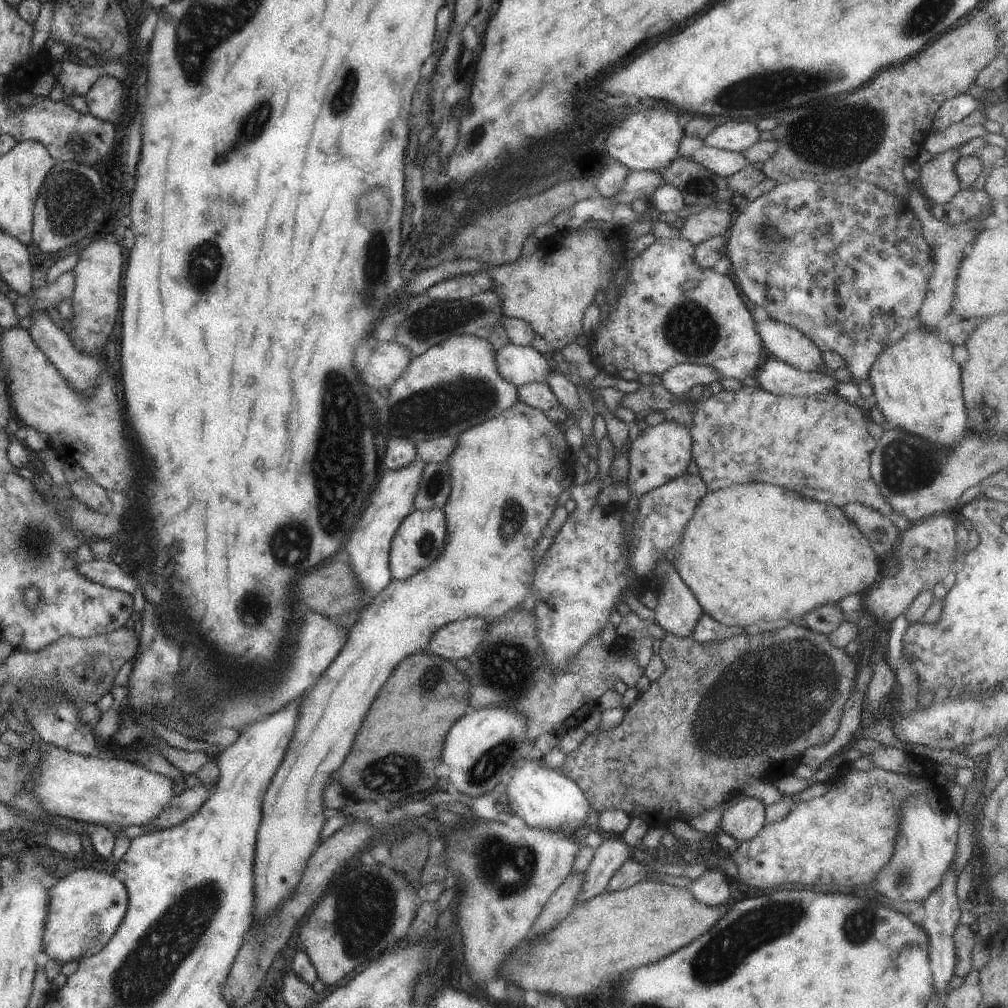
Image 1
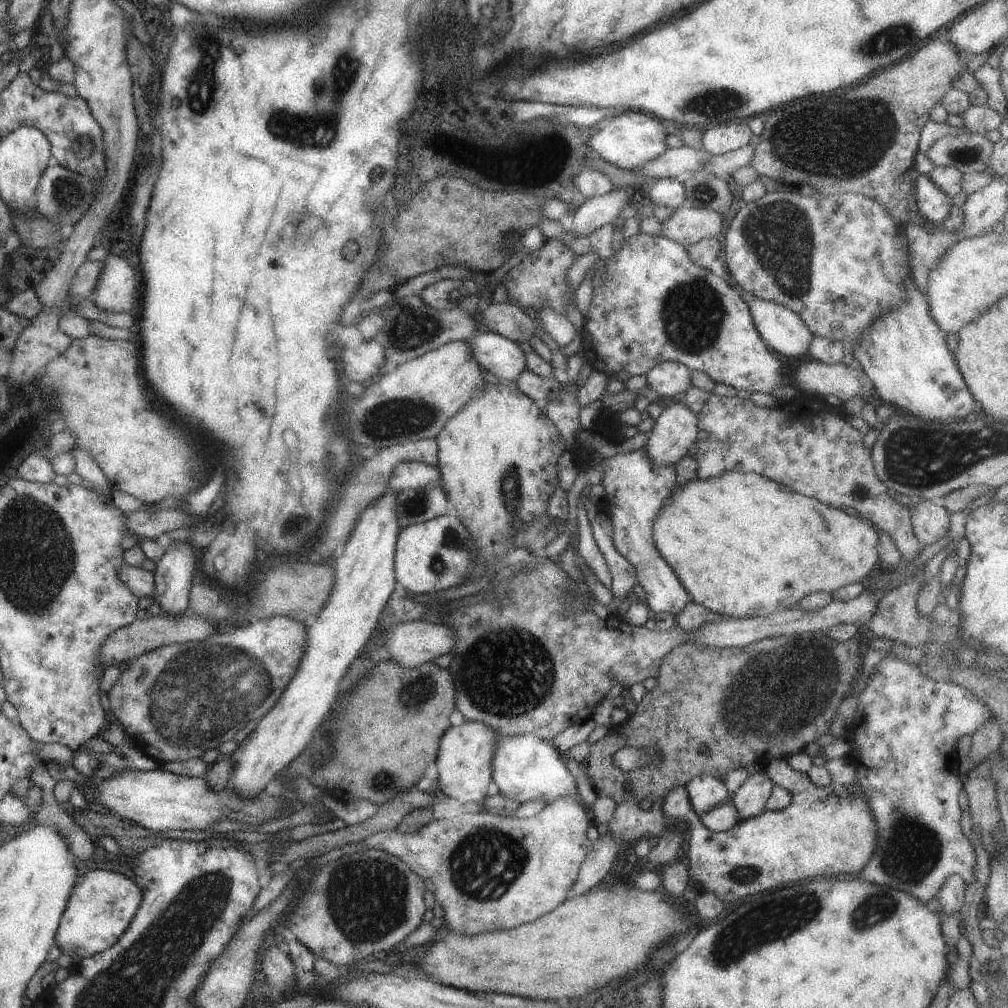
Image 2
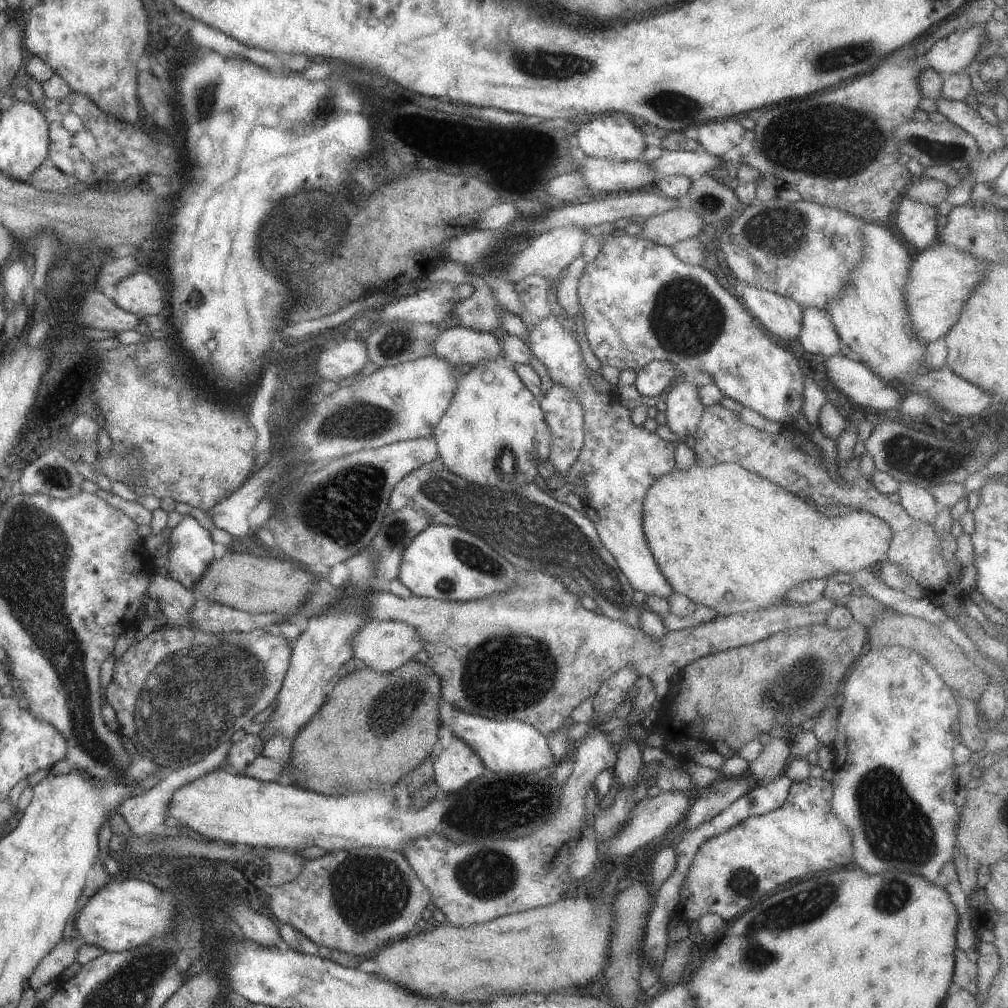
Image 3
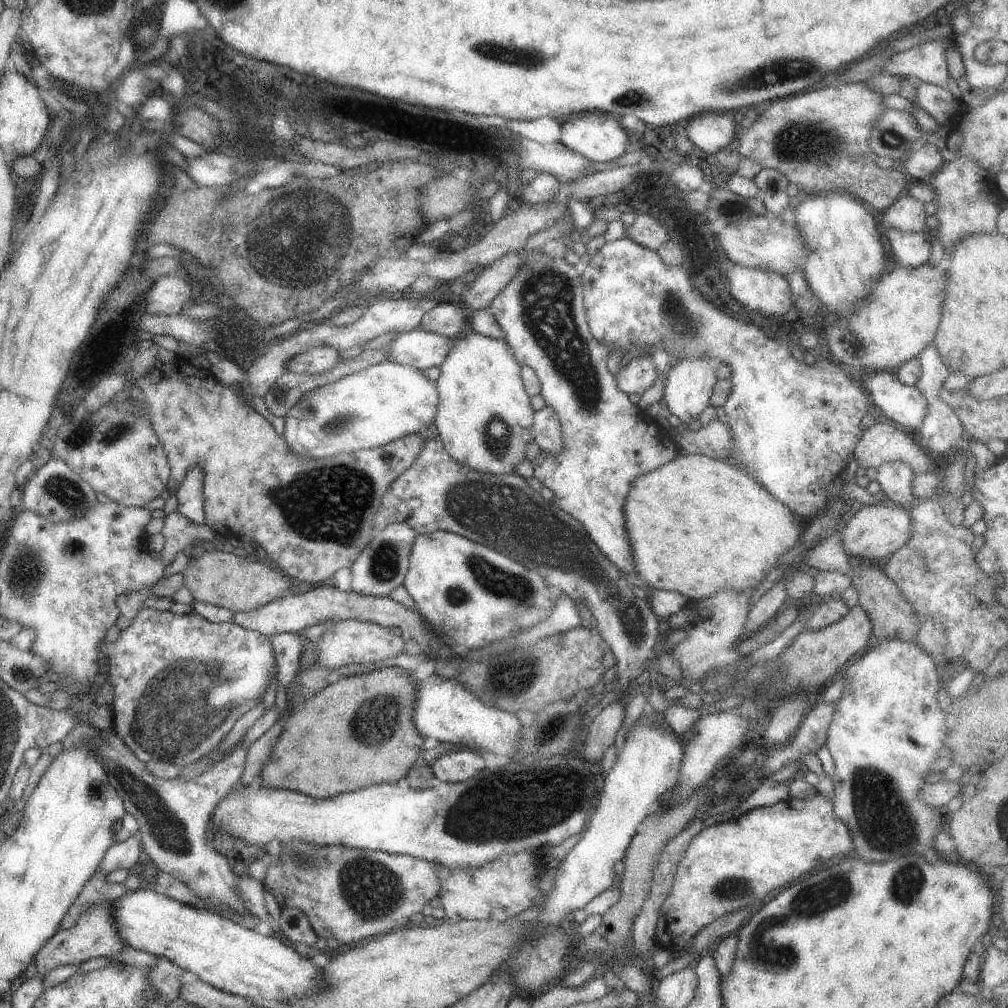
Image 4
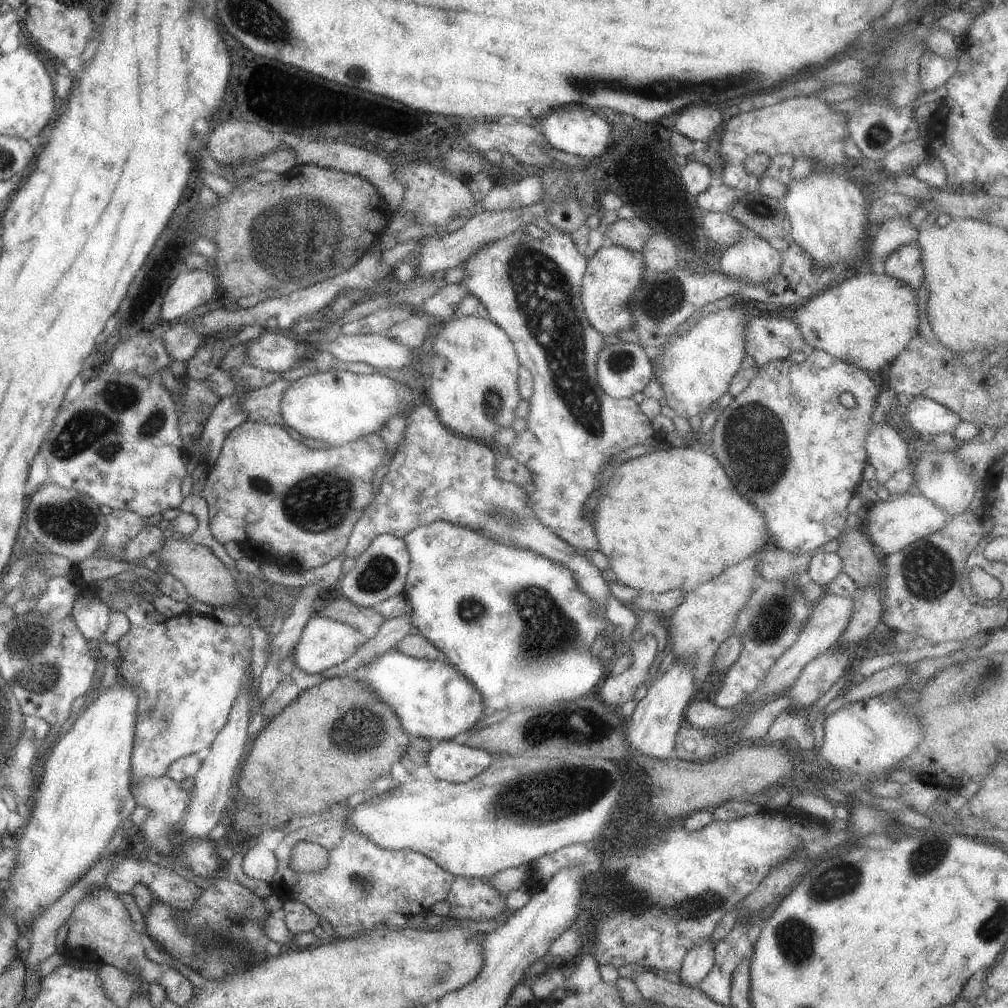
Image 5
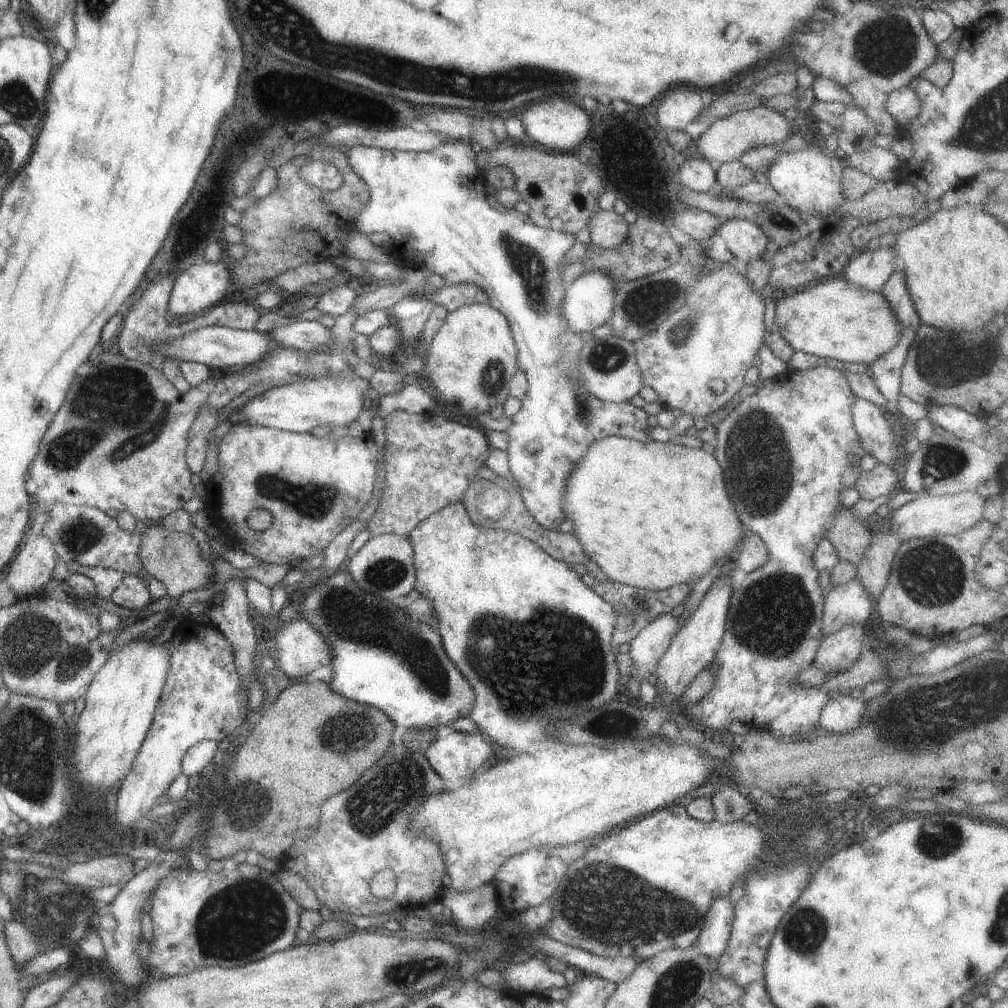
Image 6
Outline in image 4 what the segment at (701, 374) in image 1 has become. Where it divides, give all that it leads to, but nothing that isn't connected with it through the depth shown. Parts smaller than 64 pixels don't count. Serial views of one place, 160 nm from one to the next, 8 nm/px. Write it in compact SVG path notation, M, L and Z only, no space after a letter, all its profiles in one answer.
M642 355L631 357L621 370L614 372L613 378L617 388L627 396L633 393L642 394L653 384L657 370L651 356Z

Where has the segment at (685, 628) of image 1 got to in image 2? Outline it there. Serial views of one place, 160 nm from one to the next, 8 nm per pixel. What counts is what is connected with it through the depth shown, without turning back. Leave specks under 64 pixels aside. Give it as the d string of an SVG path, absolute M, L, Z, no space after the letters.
M576 445L571 451L575 470L600 468L603 470L601 486L604 498L610 504L616 515L611 518L612 542L616 551L626 558L635 570L637 584L643 588L646 597L644 603L652 615L658 612L669 612L676 615L687 603L691 602L674 572L660 557L652 539L652 526L657 516L662 500L669 497L675 484L674 467L655 467L648 461L644 448L617 454L611 458L602 458L591 447Z

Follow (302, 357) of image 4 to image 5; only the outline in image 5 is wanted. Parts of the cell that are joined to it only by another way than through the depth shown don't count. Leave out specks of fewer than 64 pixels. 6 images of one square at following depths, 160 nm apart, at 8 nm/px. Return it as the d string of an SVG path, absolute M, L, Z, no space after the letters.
M263 330L245 344L244 363L257 369L280 373L295 368L306 354L304 342L282 336L278 330Z

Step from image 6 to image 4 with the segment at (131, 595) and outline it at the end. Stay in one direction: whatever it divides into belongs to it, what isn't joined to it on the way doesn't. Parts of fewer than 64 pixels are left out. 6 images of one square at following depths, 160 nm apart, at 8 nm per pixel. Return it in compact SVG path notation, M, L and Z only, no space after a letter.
M141 607L140 610L131 618L131 621L123 630L118 630L117 638L113 643L103 642L99 646L101 655L108 655L109 670L107 675L102 677L111 685L113 701L110 706L113 708L113 718L111 732L133 752L137 760L147 762L169 762L189 768L191 764L207 755L218 742L229 732L229 729L236 723L236 720L243 716L250 708L253 708L259 701L262 694L271 684L271 680L276 676L276 662L273 649L271 648L270 637L257 634L256 632L241 628L231 621L210 622L195 613L192 609L187 613L172 613L169 611L159 611L153 607Z

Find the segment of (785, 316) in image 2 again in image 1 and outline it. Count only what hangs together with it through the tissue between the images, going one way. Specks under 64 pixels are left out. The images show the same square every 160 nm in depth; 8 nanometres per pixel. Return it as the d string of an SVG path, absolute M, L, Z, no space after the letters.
M769 318L755 325L762 347L773 358L803 372L827 372L819 348L796 328Z

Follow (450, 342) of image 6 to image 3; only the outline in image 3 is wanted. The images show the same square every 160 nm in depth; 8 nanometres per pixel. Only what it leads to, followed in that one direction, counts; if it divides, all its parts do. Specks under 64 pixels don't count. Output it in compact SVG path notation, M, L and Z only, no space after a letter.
M505 356L471 367L465 374L459 372L451 402L434 426L432 437L436 442L439 460L449 472L479 487L495 487L516 493L522 485L533 483L537 464L547 458L550 430L546 427L539 400L518 379Z

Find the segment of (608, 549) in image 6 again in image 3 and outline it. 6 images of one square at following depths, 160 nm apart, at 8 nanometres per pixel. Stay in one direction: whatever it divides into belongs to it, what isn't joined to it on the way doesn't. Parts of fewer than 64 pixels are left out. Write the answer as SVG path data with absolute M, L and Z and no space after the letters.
M731 463L713 464L713 466L697 466L693 464L689 468L674 468L671 472L657 476L651 486L647 489L642 500L642 531L646 538L647 548L651 551L653 562L657 564L661 576L669 582L669 588L673 592L689 598L706 614L714 615L733 615L757 611L776 605L783 601L783 596L789 588L793 588L795 584L800 584L803 580L825 579L831 578L831 574L851 573L857 570L869 569L877 562L885 559L885 554L891 542L891 528L889 524L869 514L869 512L862 512L857 508L851 509L843 516L825 516L821 512L817 512L813 506L809 506L803 499L799 499L796 495L791 495L779 486L771 484L769 480L759 477L757 474L748 472Z

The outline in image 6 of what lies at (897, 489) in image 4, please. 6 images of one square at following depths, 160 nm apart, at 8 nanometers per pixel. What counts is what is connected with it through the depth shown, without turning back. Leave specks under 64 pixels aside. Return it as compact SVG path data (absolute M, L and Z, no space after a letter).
M856 398L850 408L850 417L861 448L879 464L891 468L899 456L899 438L887 425L879 406Z

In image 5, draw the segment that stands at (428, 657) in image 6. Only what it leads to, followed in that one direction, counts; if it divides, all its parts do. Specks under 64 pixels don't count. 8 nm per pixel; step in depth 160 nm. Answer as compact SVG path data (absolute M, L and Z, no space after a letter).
M392 650L374 658L351 673L395 712L401 728L410 737L451 740L483 718L484 704L475 685L454 666L437 660L416 659Z

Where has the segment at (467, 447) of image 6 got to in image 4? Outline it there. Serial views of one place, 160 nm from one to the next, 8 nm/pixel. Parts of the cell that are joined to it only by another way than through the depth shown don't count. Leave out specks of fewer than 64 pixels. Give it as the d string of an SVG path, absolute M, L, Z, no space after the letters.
M436 436L432 440L425 437L424 446L421 447L415 462L393 480L381 495L377 512L373 517L374 531L389 523L408 524L419 535L442 530L464 536L520 562L525 568L535 571L547 585L557 586L579 607L586 606L595 618L596 631L612 652L613 669L608 675L608 681L612 680L613 688L620 690L614 702L623 708L624 717L627 706L624 698L631 690L639 687L635 678L643 672L645 663L651 658L652 648L658 637L658 618L650 609L648 598L640 599L633 595L632 584L629 584L623 573L600 553L577 520L558 509L553 503L543 500L517 472L494 475L455 463L449 458L441 440Z

